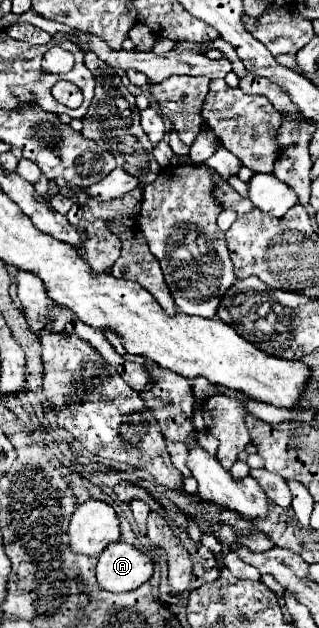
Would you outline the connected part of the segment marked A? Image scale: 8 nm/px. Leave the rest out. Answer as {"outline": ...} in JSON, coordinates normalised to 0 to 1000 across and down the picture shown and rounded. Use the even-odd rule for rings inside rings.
{"outline":[[[351,863],[345,869],[332,869],[301,901],[307,930],[339,943],[420,939],[464,927],[476,914],[476,889],[464,889],[401,863]]]}

